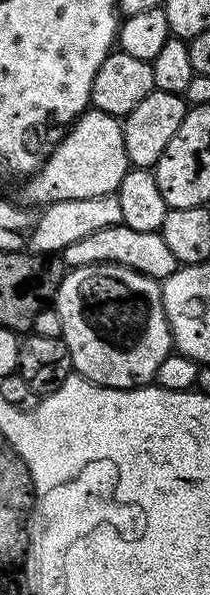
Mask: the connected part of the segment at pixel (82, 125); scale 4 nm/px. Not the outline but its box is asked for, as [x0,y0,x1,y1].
[23,108,129,208]

